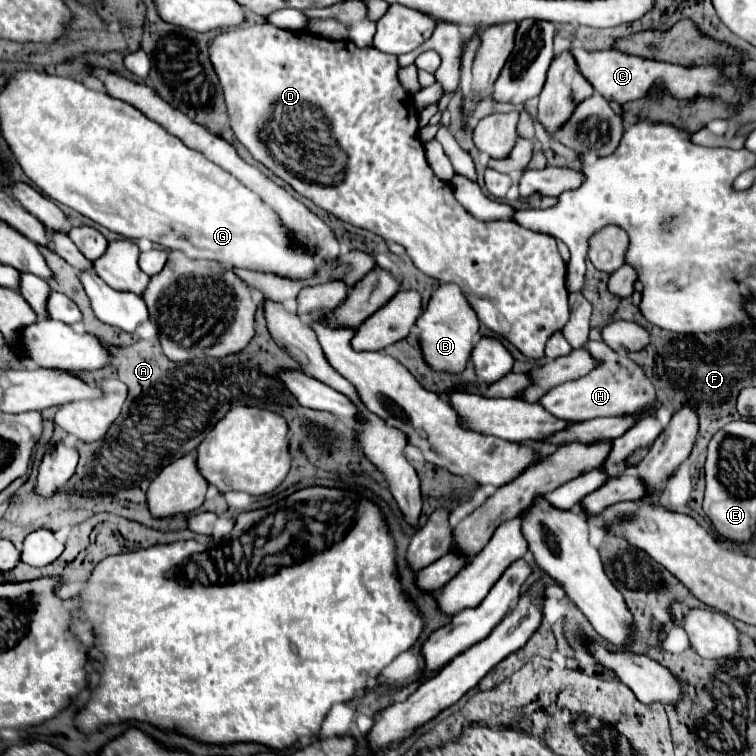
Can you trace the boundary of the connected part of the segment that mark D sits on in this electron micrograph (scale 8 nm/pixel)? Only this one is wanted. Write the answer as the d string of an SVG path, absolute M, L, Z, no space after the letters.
M269 23L253 25L253 27L247 27L247 29L239 29L237 27L237 29L221 31L215 37L215 41L211 43L209 53L211 53L211 63L215 67L215 73L217 73L219 81L221 81L223 93L225 93L225 103L227 103L227 111L229 111L229 117L231 117L233 133L249 149L249 153L257 161L261 161L277 177L287 181L297 193L301 193L303 197L311 199L315 205L319 205L321 209L333 213L341 221L347 221L347 223L351 223L355 227L361 227L361 229L369 229L369 231L381 235L385 241L395 241L395 243L403 245L407 249L407 255L413 259L413 263L425 275L435 277L441 283L457 283L467 293L469 303L475 309L479 321L483 325L487 325L493 333L497 333L501 337L507 337L523 355L527 355L531 359L545 357L543 349L545 349L547 337L553 335L555 331L559 331L569 321L569 303L567 303L567 287L565 287L567 265L565 265L565 261L561 259L561 255L557 251L555 239L551 235L537 235L535 231L529 231L529 229L525 229L525 227L521 227L521 225L517 225L513 221L489 221L487 223L487 221L473 219L473 215L469 215L461 207L461 203L457 203L457 199L453 197L451 185L447 185L441 179L437 179L433 175L433 169L429 167L429 163L425 159L423 143L419 141L419 135L415 135L415 131L419 133L419 119L415 119L415 109L413 109L411 95L401 87L401 83L397 79L399 65L397 65L397 57L395 55L377 51L375 47L361 49L361 47L357 47L349 39L335 41L335 39L309 35L307 31L277 29L277 27L269 25Z

